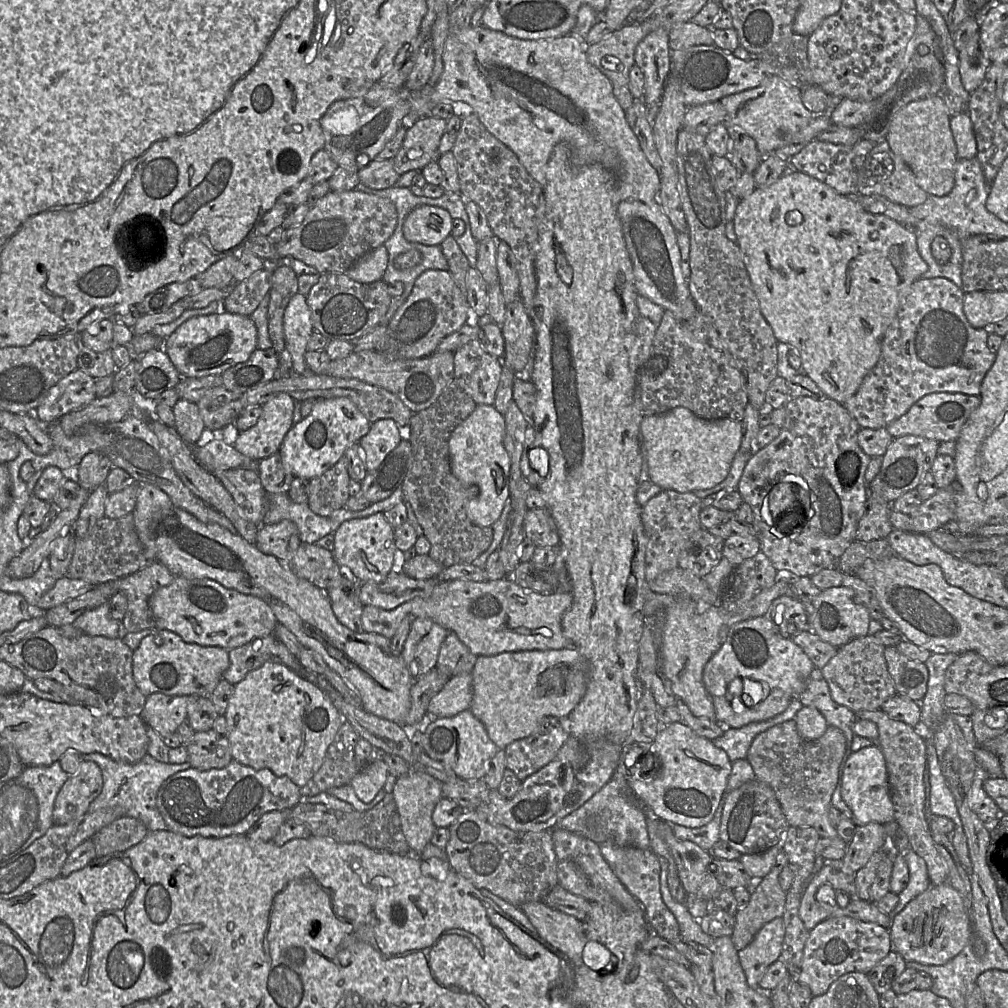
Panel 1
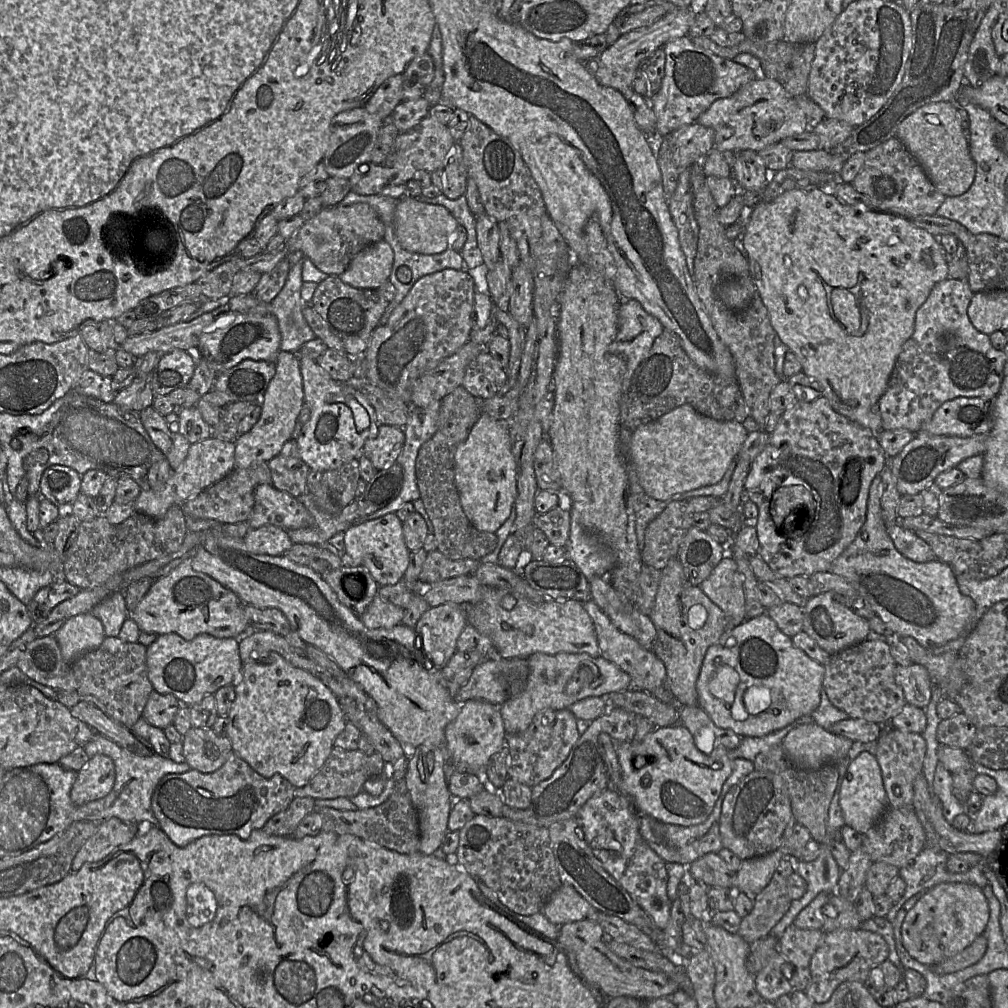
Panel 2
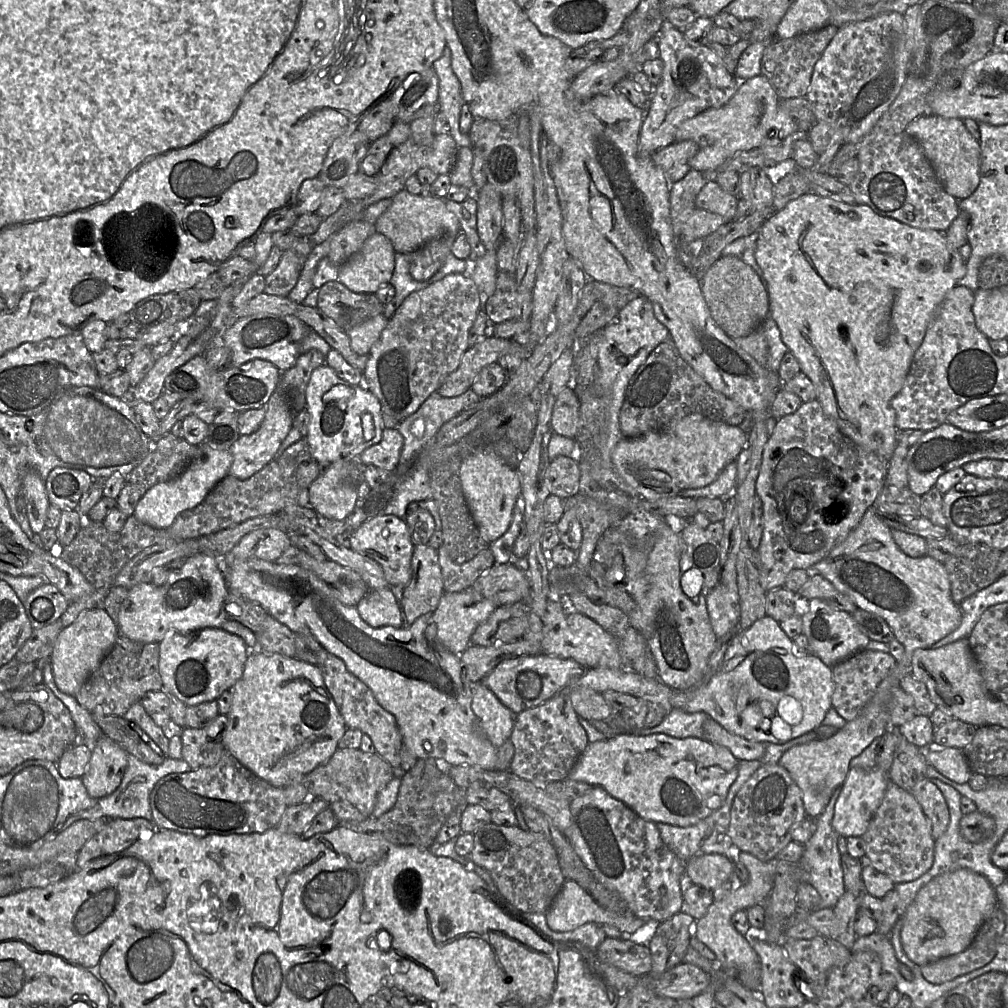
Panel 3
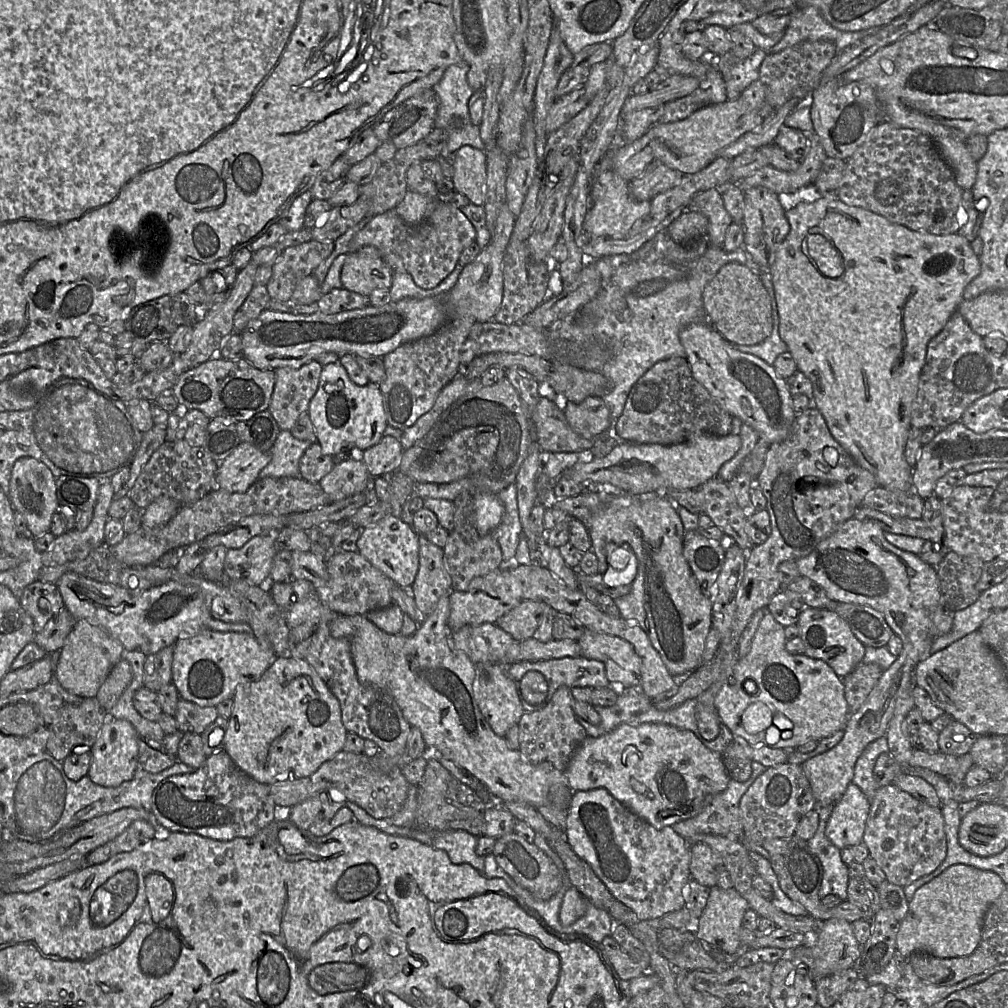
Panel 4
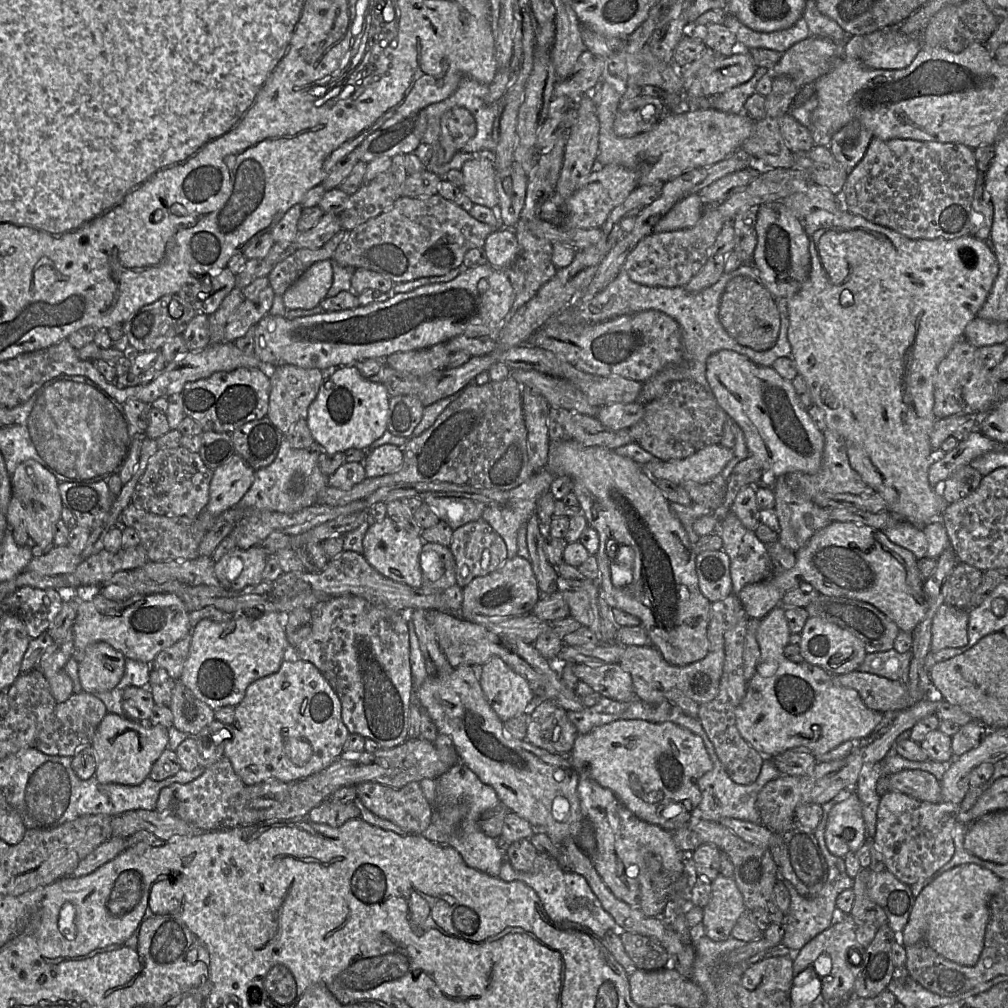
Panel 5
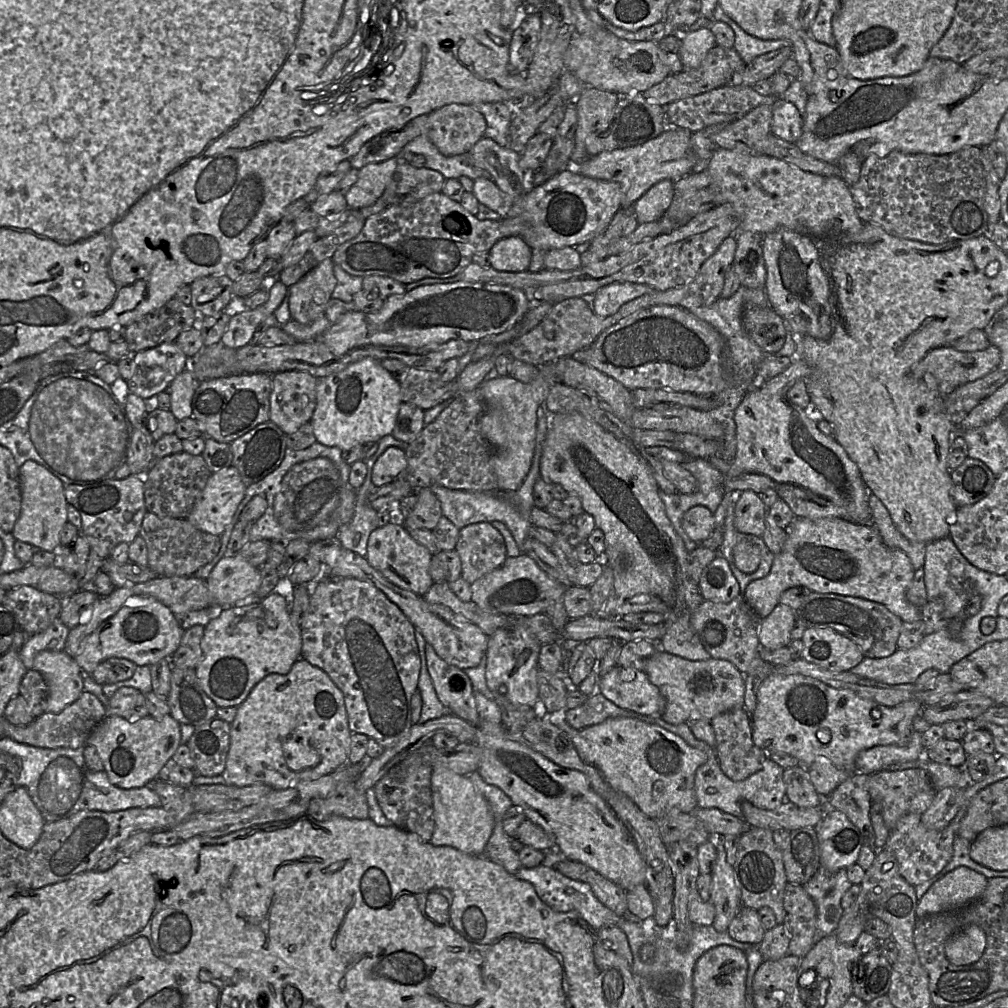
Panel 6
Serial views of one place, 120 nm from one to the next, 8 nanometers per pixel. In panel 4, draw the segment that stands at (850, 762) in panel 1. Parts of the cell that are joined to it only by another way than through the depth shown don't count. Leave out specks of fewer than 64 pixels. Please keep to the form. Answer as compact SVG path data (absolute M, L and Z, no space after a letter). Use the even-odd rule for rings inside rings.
M851 782L829 816L827 838L840 850L862 842L870 808L871 800Z

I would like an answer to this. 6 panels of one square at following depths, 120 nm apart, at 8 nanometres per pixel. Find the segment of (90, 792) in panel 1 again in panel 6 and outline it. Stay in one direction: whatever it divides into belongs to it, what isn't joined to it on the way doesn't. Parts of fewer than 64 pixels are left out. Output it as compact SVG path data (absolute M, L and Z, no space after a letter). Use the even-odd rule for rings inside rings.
M170 714L162 718L154 718L147 715L134 720L107 715L93 730L87 740L87 744L96 748L103 762L104 771L112 784L124 789L140 788L158 780L160 770L173 757L177 748L182 744L180 723Z

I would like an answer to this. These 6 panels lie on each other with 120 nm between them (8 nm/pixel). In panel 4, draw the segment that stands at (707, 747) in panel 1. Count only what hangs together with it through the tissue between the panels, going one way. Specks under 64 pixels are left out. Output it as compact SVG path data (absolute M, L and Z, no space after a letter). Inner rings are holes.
M661 723L621 724L602 736L587 737L573 753L565 775L574 792L605 788L657 829L699 814L731 779L722 754L707 748L692 731Z

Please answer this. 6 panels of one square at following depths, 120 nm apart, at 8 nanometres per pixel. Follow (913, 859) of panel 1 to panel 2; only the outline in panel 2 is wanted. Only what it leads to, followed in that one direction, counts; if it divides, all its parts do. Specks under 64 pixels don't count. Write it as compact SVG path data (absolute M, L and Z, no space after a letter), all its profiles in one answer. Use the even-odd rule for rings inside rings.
M925 847L915 860L899 869L899 876L905 881L906 889L901 899L894 904L887 914L889 922L893 922L903 905L916 894L924 895L942 883L967 883L979 888L988 886L988 881L981 869L975 866L963 873L951 873L946 863L949 854L941 849Z

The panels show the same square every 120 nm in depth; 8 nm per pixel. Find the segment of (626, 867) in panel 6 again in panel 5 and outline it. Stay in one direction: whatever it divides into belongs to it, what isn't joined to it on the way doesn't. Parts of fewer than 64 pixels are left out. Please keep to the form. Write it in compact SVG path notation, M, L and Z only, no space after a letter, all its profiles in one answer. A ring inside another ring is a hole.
M460 665L446 676L428 676L418 691L413 691L413 699L429 715L438 733L452 739L459 762L494 788L510 812L527 820L558 846L566 840L575 840L584 852L592 854L595 841L578 795L580 775L571 766L569 756L551 754L526 739L517 740L507 735L503 721L482 691L473 666Z

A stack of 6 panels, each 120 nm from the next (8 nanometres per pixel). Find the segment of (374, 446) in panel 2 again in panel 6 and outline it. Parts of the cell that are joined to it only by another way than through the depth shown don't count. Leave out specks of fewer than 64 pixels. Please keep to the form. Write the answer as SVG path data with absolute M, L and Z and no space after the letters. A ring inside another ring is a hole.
M387 448L375 462L371 478L376 487L390 484L406 469L407 459L404 449Z

